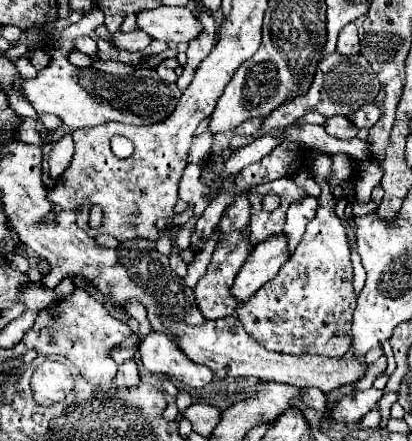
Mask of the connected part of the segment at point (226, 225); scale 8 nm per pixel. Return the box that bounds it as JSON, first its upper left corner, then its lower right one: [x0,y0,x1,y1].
[194,193,250,319]

